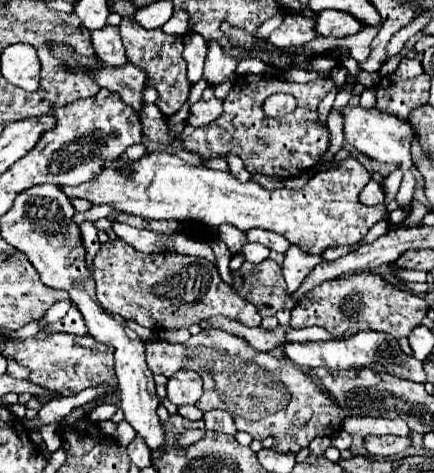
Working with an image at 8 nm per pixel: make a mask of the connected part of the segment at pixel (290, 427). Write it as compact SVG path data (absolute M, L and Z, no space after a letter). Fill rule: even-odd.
M211 328L191 336L185 344L169 344L165 340L149 342L145 344L145 352L147 366L153 374L163 374L170 378L175 370L195 370L203 378L205 386L205 392L195 406L203 412L213 408L231 412L237 430L249 432L257 440L275 436L275 452L297 454L297 450L307 448L313 438L333 436L343 428L345 412L325 390L319 392L319 384L311 380L301 368L293 366L279 348L271 352L257 352L251 350L243 336L225 332L221 328Z

